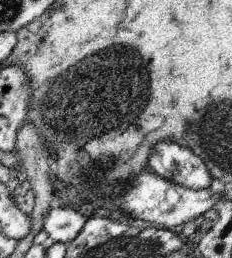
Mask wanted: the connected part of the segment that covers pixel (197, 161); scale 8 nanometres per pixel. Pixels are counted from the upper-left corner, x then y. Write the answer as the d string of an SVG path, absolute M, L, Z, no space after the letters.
M158 141L150 151L148 165L166 181L194 191L210 188L213 179L201 157L172 141Z

